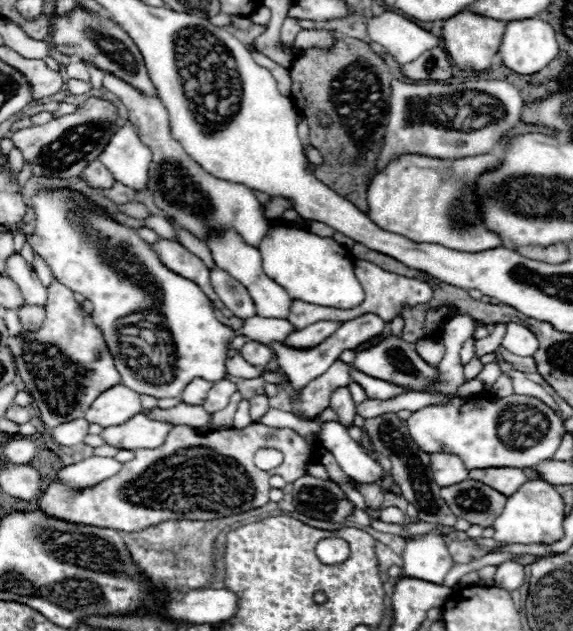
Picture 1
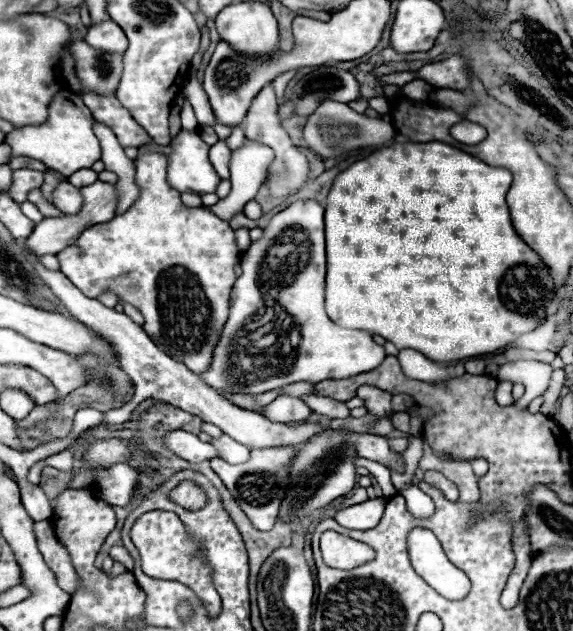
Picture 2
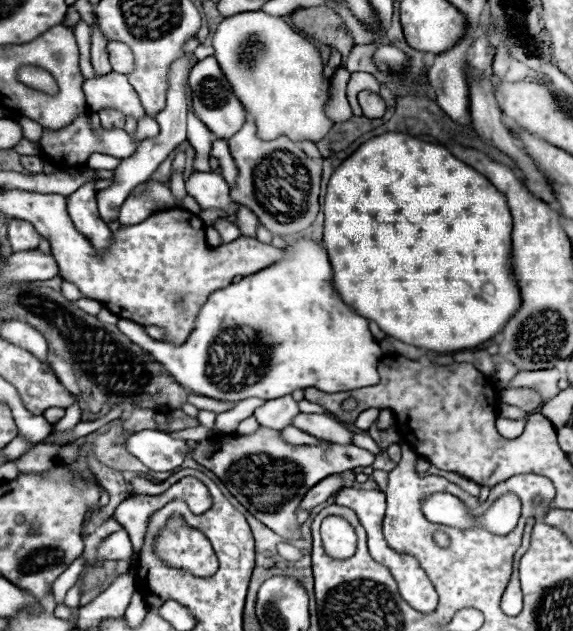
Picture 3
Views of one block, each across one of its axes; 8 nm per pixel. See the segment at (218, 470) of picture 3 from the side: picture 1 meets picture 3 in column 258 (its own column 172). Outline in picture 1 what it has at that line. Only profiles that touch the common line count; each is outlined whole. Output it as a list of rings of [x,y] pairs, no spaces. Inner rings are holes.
[[[250,424],[242,430],[230,428],[222,432],[200,434],[196,428],[190,428],[190,426],[174,426],[166,442],[160,448],[136,450],[134,460],[126,462],[120,474],[116,474],[114,478],[108,478],[108,482],[100,482],[94,488],[86,488],[82,492],[74,492],[72,488],[56,480],[50,482],[48,490],[38,500],[38,508],[46,512],[48,516],[60,518],[64,522],[96,526],[96,528],[112,528],[112,530],[124,530],[124,532],[138,532],[138,530],[162,524],[166,520],[216,520],[216,518],[226,518],[226,516],[242,514],[252,508],[264,506],[268,502],[270,476],[280,474],[286,482],[294,482],[306,474],[306,468],[316,458],[318,458],[318,450],[290,428],[270,428],[264,424]],[[258,448],[280,450],[284,454],[282,464],[276,466],[274,470],[260,470],[254,464],[254,454]]]

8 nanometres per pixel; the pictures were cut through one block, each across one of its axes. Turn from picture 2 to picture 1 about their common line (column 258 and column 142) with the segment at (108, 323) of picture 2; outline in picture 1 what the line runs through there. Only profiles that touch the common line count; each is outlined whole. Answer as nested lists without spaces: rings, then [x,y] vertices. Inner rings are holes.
[[[146,414],[132,416],[122,426],[110,426],[100,436],[106,444],[126,450],[140,450],[140,448],[158,448],[164,444],[172,424],[150,420]]]

